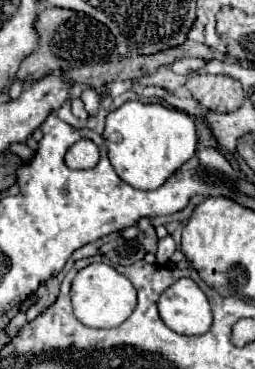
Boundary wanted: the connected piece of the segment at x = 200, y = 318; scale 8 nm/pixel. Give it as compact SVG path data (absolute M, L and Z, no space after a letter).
M178 279L158 301L162 321L182 335L202 335L212 325L212 313L206 295L190 279Z

